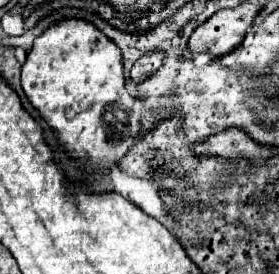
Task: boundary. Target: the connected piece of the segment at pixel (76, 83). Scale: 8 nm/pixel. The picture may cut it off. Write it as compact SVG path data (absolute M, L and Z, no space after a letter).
M63 18L35 38L21 68L21 86L29 102L41 112L51 128L59 132L63 148L73 158L89 158L87 168L117 164L139 136L141 118L133 116L133 98L125 88L121 50L93 22L85 18Z

